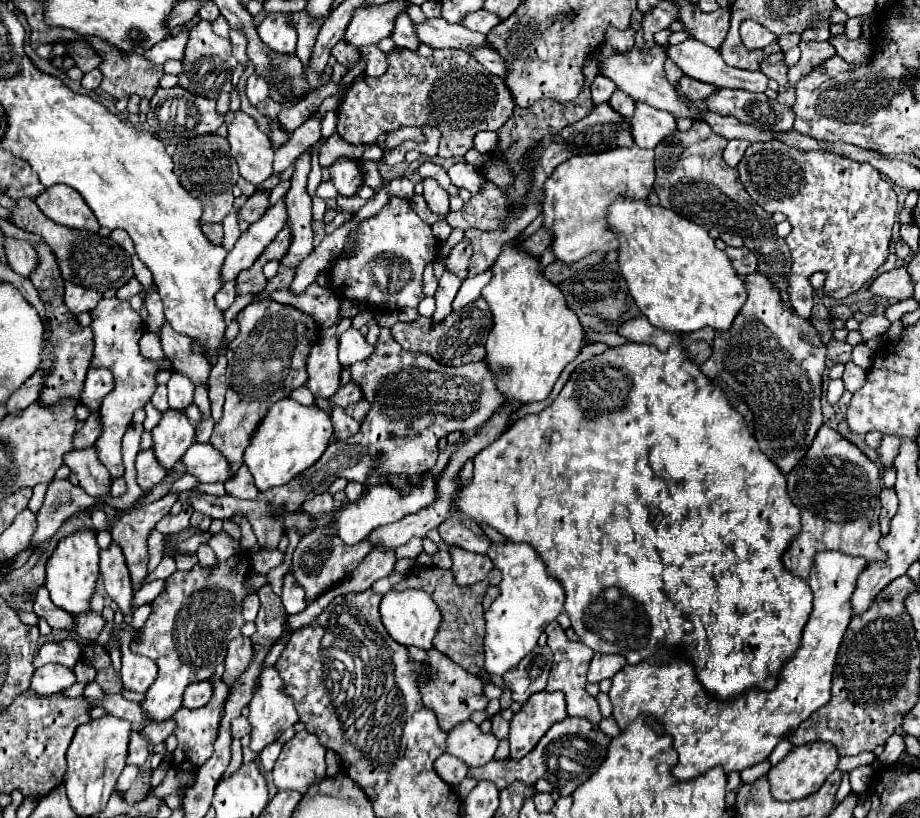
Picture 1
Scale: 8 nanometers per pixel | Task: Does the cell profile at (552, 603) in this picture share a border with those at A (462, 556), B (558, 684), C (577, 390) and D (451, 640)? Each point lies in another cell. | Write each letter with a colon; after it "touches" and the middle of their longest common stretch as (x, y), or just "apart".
A: touches (490, 560)
B: touches (547, 624)
C: touches (544, 566)
D: touches (483, 640)

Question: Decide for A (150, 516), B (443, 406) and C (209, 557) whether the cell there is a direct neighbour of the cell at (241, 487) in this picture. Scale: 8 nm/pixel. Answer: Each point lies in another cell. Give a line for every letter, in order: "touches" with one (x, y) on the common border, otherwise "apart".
A: apart
B: touches (241, 498)
C: apart

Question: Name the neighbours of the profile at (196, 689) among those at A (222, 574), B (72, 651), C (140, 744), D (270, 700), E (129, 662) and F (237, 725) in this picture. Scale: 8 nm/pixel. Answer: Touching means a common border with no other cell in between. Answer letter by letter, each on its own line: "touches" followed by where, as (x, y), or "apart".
A: touches (190, 684)
B: apart
C: apart
D: apart
E: apart
F: apart

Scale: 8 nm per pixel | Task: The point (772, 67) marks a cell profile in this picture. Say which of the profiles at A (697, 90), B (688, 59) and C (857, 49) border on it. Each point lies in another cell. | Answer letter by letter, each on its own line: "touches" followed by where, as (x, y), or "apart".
A: apart
B: touches (764, 73)
C: apart

